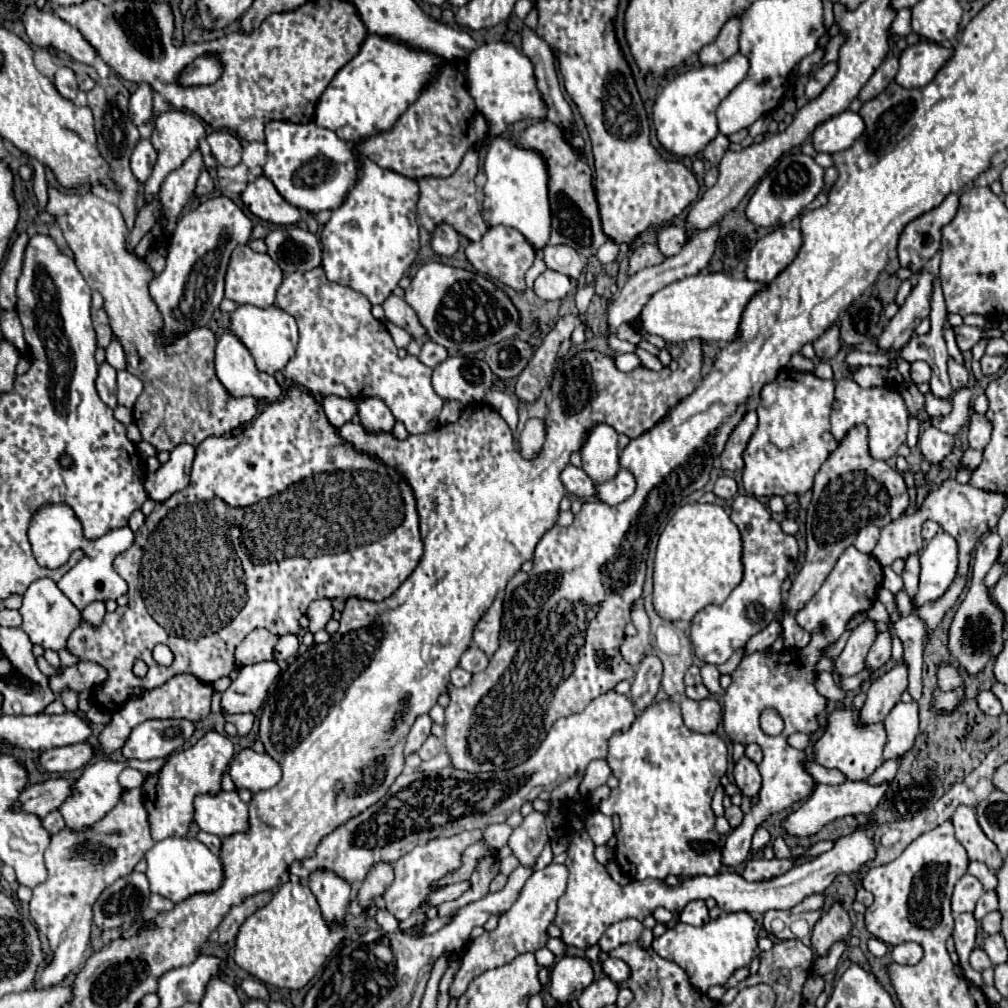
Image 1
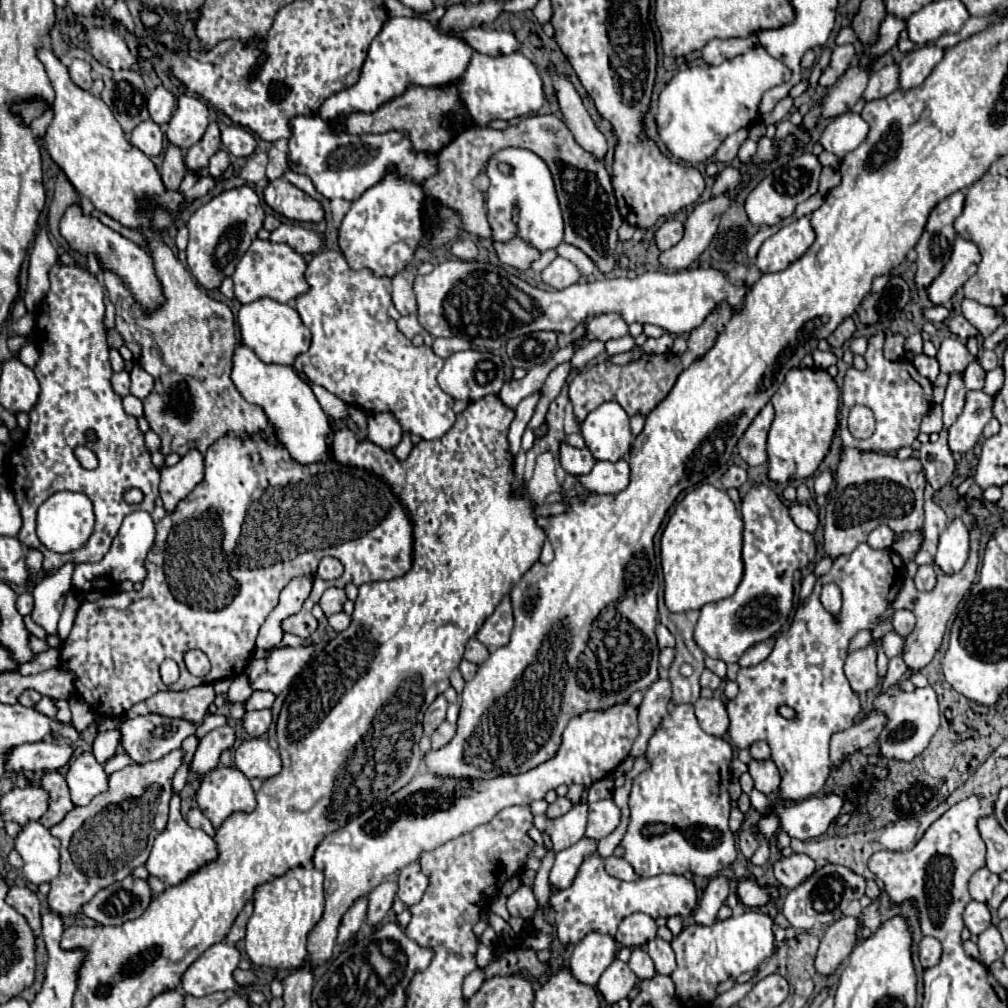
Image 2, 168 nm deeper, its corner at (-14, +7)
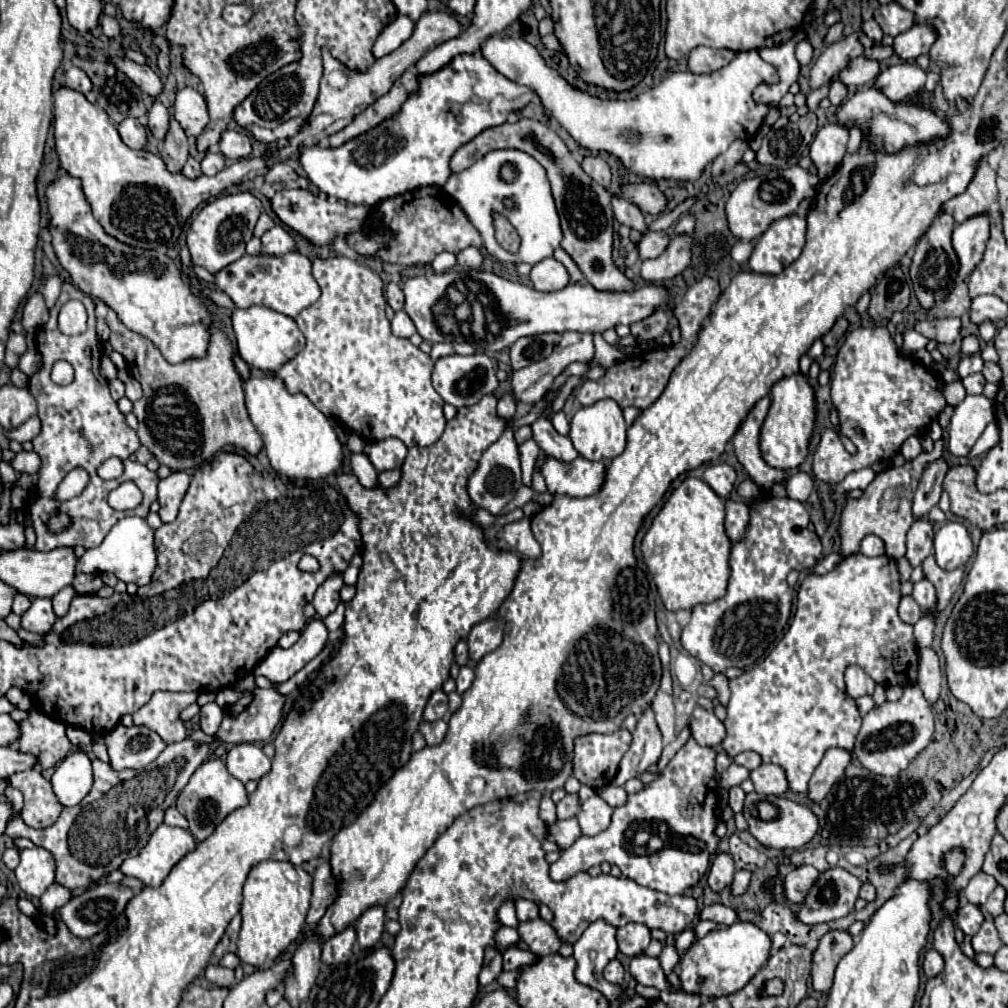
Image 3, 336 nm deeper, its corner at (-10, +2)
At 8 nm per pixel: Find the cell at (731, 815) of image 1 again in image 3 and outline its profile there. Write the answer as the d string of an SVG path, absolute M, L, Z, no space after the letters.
M734 786L734 788L730 788L730 808L736 812L736 814L740 814L742 812L742 806L744 806L744 790L740 788L740 786Z

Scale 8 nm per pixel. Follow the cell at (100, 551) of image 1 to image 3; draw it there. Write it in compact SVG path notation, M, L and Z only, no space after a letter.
M126 516L120 518L104 542L98 548L86 550L84 556L76 564L76 574L102 574L102 572L112 572L118 580L134 582L138 586L146 586L152 578L154 566L156 566L156 552L154 552L154 536L152 528L144 518L138 516Z

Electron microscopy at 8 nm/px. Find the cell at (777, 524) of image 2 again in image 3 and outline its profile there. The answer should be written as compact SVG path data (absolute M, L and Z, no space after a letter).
M764 496L750 502L750 522L744 532L744 536L734 542L732 554L730 554L730 582L728 592L724 598L714 600L710 604L700 604L692 608L692 618L682 630L682 646L688 654L698 658L700 662L708 664L714 672L724 672L730 666L738 668L750 668L758 660L764 658L768 648L782 636L784 626L790 618L790 602L792 602L792 590L786 584L786 576L790 570L806 572L812 570L814 564L822 556L822 546L816 536L816 532L810 532L808 526L808 512L802 506L802 502L790 500L790 498L774 498Z

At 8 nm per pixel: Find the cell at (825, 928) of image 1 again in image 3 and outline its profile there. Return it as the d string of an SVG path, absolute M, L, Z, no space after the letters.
M830 930L820 938L820 944L814 950L814 962L812 962L814 990L828 992L832 988L838 960L842 960L842 956L850 952L852 946L854 946L854 940L848 934L848 930Z

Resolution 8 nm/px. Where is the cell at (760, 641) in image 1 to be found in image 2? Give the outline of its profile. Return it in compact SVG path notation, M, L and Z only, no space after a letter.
M768 639L766 643L758 643L758 645L750 647L750 649L740 657L738 665L740 665L740 667L752 667L752 665L758 665L760 661L764 661L764 659L770 655L772 643L774 643L774 639Z

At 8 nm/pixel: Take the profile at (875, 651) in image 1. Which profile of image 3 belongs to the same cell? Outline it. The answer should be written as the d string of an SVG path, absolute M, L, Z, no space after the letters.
M904 596L904 598L900 600L898 614L900 614L902 622L906 622L906 624L910 624L910 626L914 626L914 624L920 620L922 610L918 608L918 604L914 602L914 598L912 598L912 596Z

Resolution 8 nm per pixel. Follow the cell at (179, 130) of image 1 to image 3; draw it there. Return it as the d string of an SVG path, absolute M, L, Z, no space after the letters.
M184 88L176 94L174 102L174 120L182 126L186 136L194 140L204 126L208 124L208 112L204 96L192 88Z

